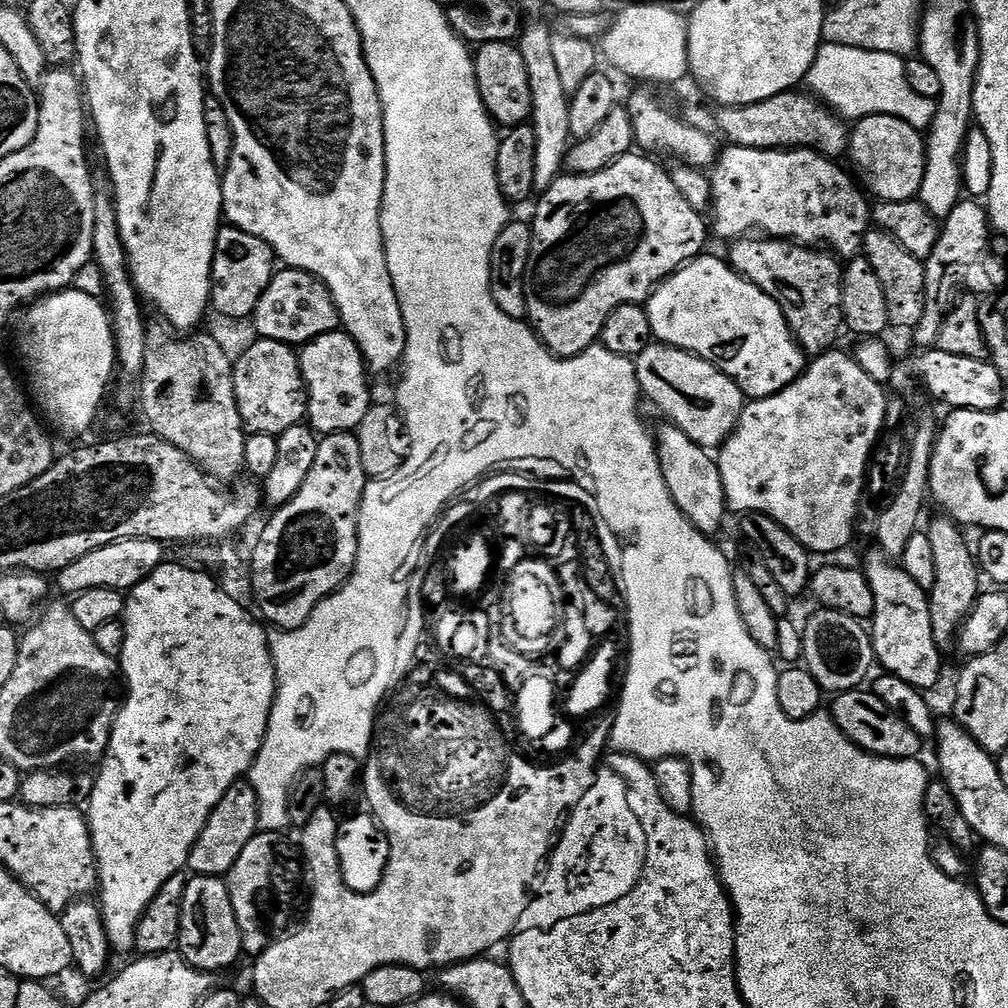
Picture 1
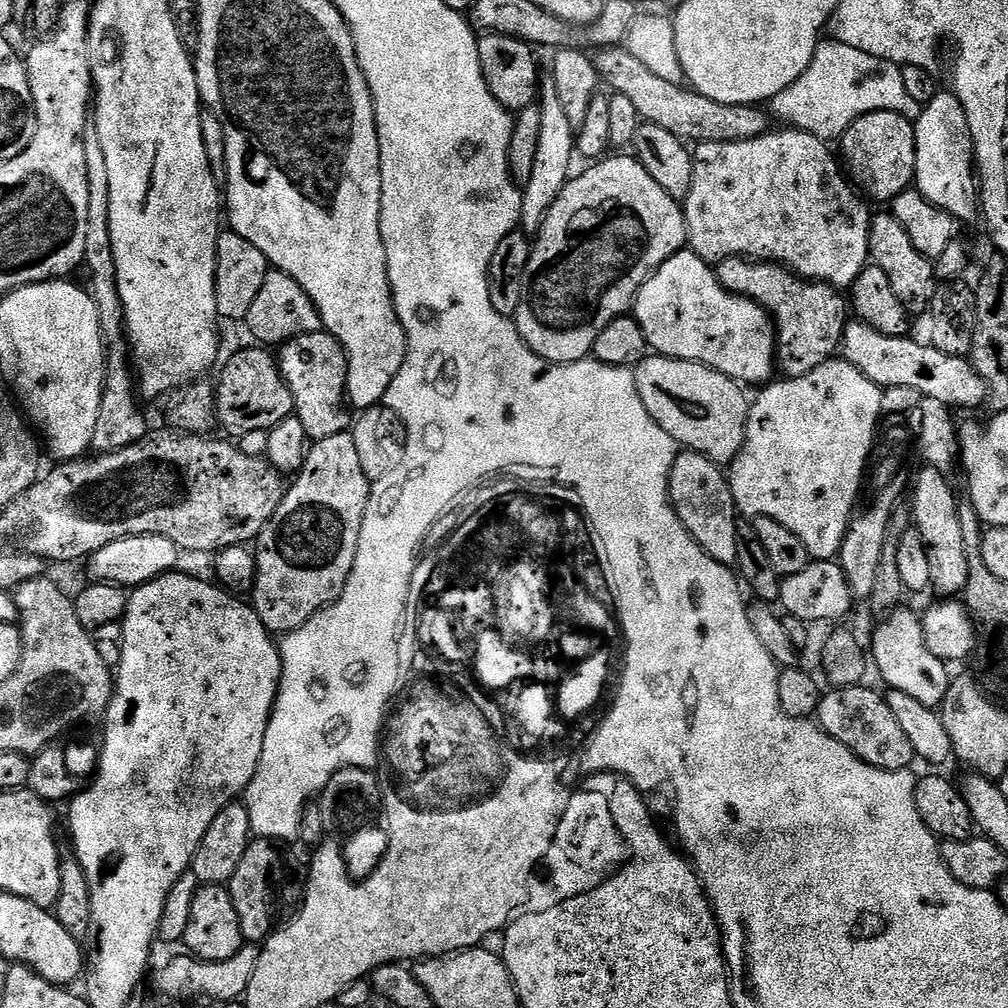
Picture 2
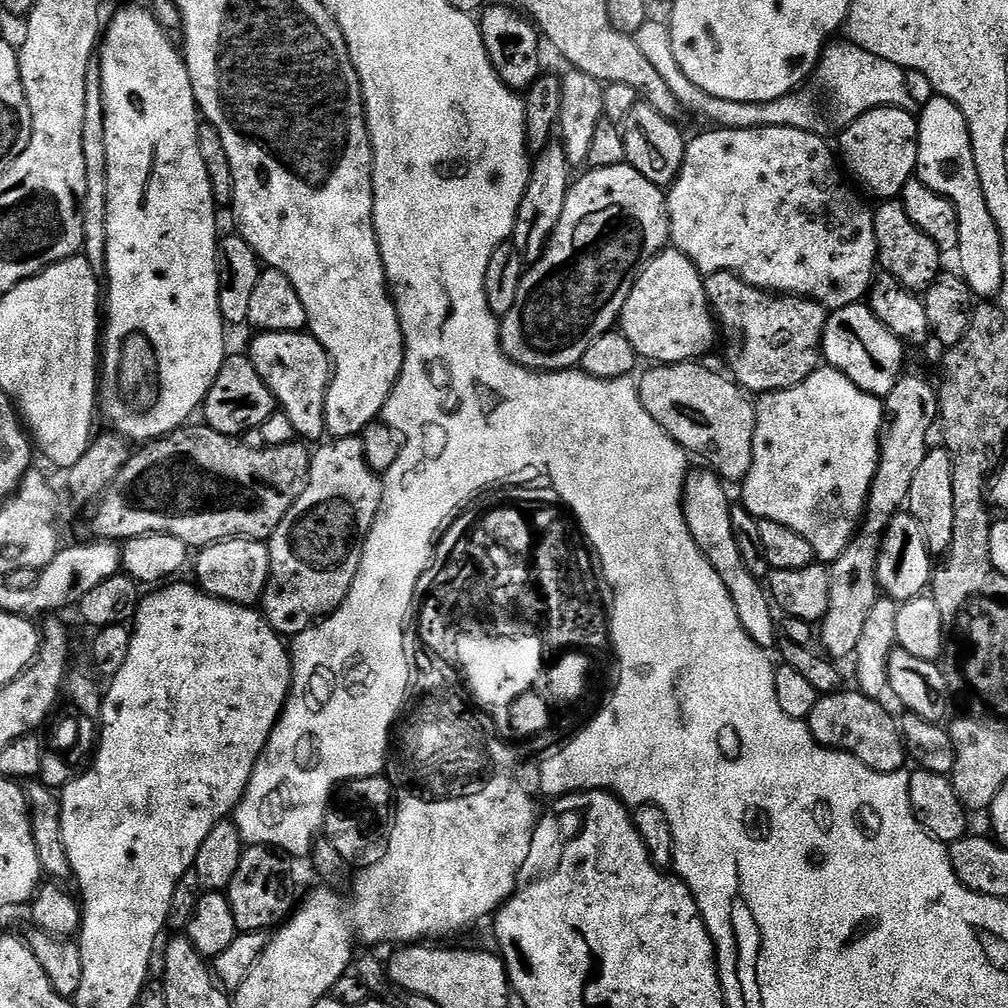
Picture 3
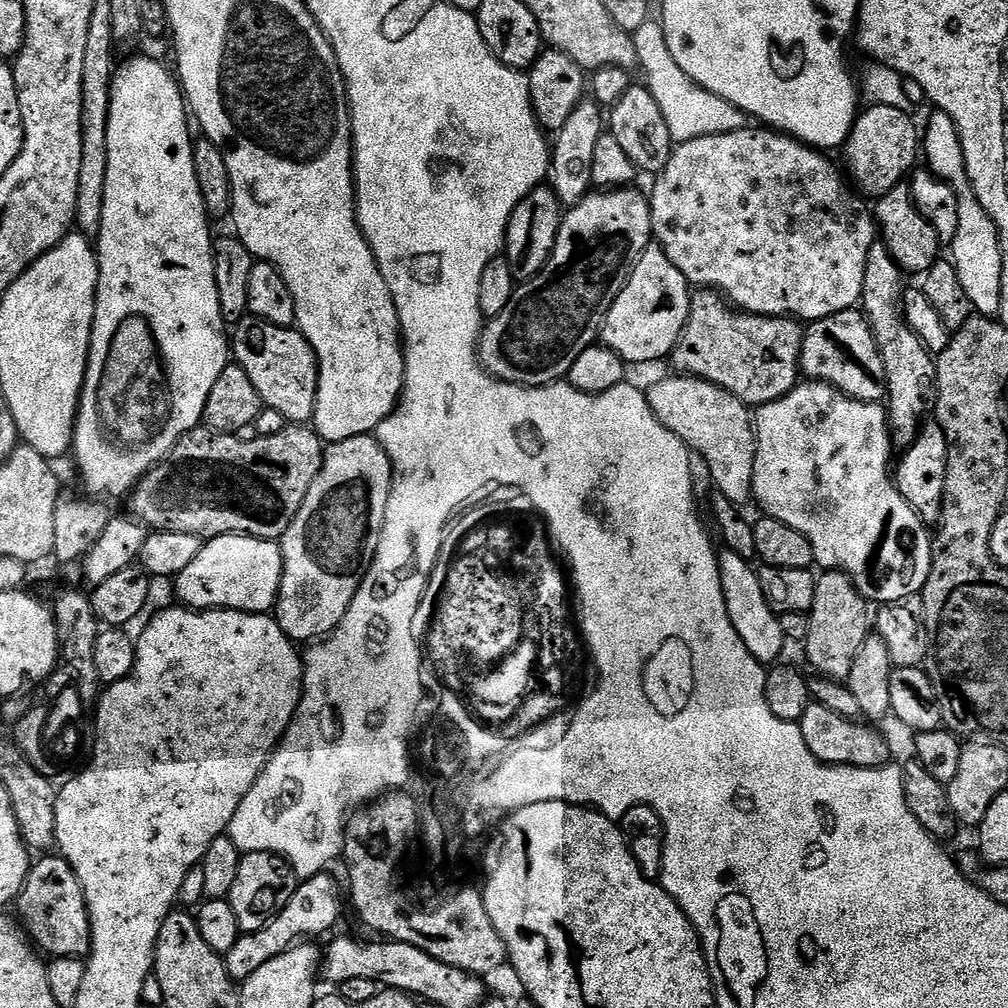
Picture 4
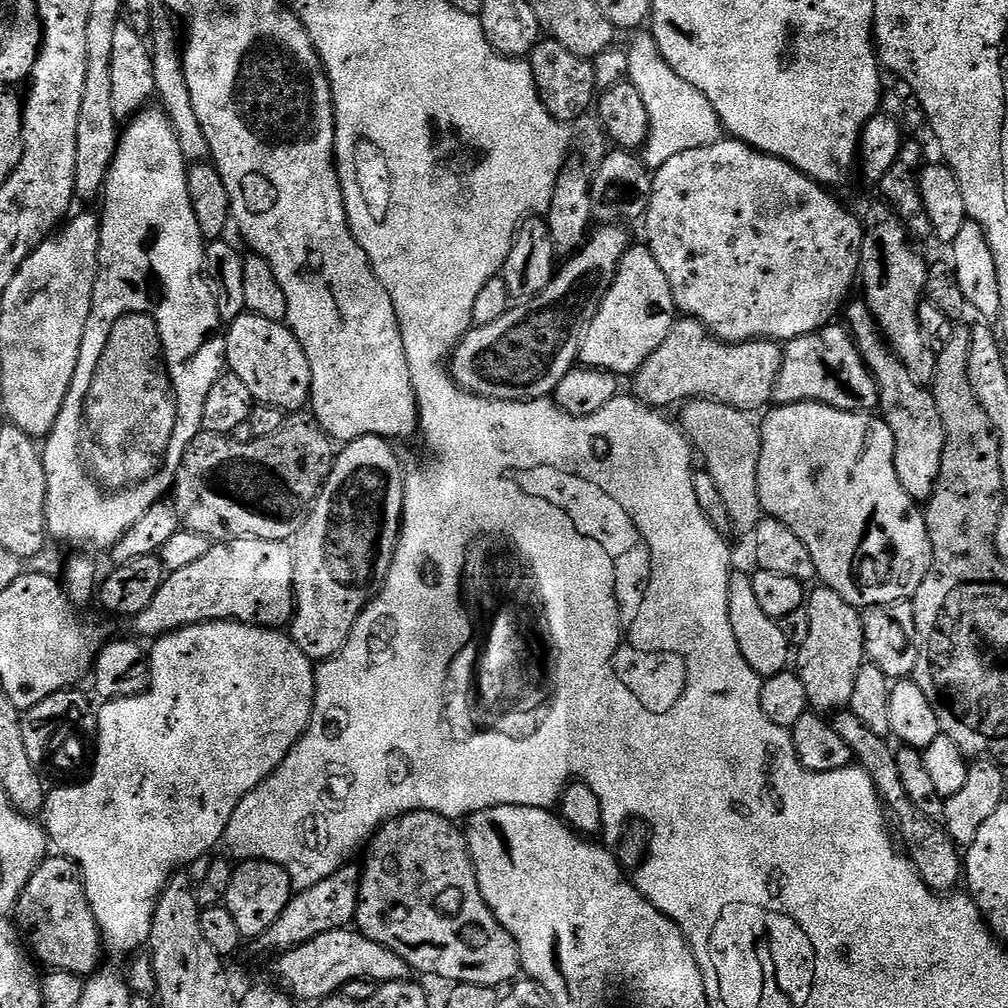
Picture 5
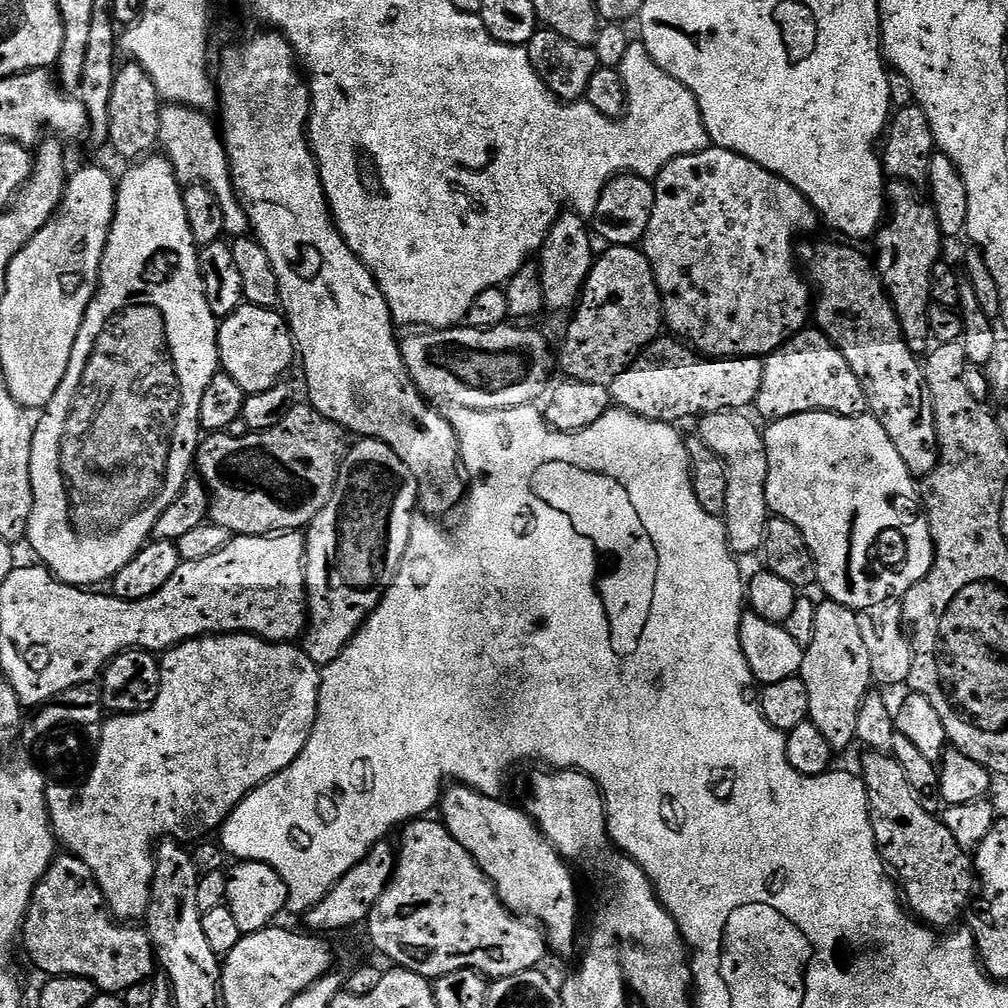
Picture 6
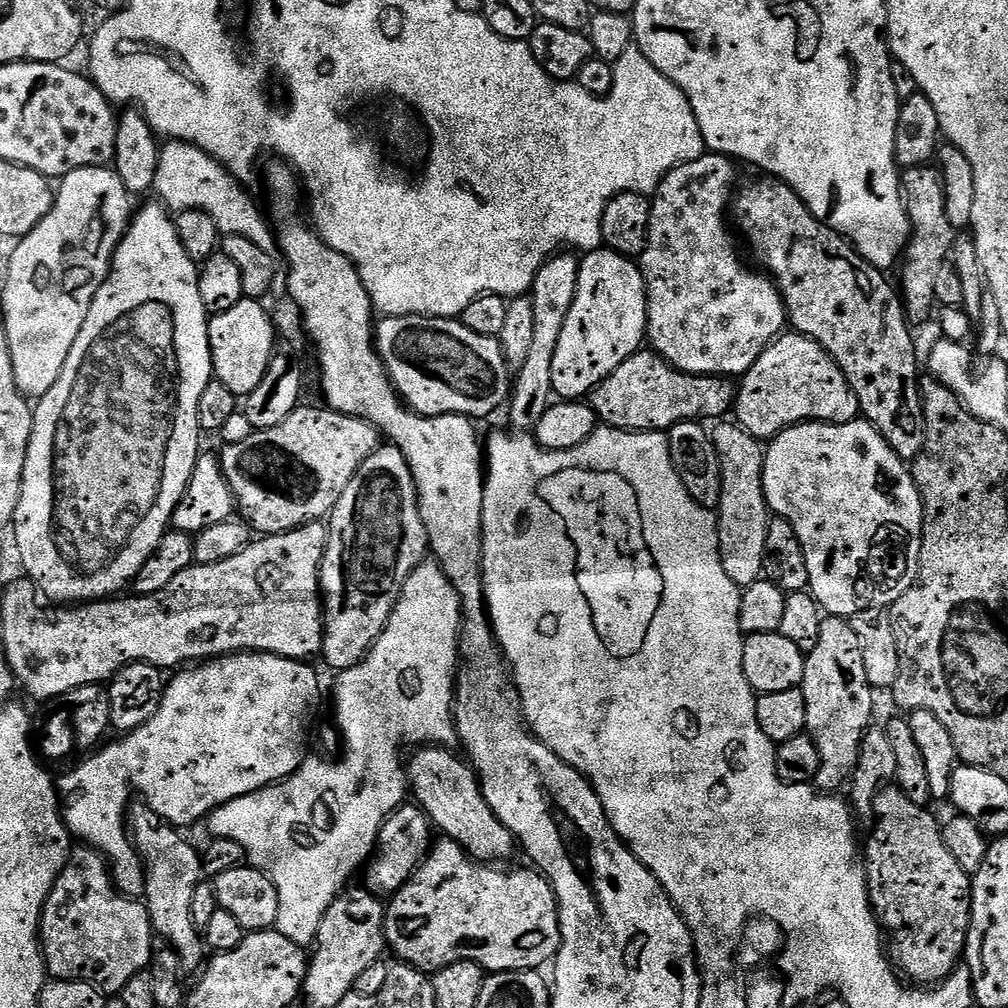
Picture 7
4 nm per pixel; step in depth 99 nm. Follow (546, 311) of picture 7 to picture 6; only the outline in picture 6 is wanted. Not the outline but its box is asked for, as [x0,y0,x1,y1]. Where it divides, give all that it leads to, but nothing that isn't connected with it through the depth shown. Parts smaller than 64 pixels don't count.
[538,210,594,314]

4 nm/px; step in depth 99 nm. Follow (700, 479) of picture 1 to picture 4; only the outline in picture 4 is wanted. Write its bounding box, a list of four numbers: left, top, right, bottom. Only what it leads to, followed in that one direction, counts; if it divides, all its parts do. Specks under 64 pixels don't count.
[719,550,786,666]

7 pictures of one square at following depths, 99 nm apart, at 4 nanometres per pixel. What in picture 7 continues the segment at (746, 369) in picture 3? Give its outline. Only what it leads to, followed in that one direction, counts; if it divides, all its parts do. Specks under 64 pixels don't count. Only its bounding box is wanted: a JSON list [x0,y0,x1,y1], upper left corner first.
[590,350,737,432]

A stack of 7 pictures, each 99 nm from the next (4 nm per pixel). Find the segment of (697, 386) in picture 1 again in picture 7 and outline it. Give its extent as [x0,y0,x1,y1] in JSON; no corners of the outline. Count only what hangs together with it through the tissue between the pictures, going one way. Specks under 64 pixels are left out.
[712,422,770,586]

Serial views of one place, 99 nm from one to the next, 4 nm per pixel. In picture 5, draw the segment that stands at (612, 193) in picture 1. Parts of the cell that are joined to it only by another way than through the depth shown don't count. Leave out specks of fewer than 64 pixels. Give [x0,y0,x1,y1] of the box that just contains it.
[450,224,630,400]

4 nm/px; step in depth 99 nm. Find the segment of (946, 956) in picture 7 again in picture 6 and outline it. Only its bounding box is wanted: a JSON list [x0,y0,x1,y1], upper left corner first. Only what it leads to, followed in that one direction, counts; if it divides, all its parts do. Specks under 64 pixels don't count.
[858,750,978,930]

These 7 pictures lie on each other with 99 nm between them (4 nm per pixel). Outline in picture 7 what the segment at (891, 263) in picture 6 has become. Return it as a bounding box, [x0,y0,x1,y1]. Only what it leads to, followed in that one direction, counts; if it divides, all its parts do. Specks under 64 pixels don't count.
[898,166,957,325]

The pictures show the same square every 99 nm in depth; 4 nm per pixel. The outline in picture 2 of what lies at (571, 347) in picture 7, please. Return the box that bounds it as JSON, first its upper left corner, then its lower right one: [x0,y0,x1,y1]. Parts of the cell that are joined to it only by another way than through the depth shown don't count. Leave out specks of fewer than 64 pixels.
[634,250,778,386]

